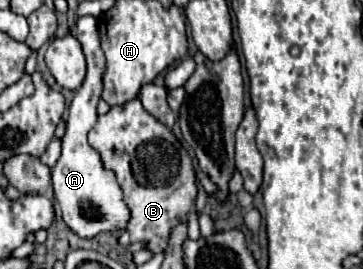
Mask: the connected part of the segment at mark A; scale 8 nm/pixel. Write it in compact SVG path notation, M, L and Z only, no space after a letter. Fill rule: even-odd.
M92 16L78 18L76 24L76 38L82 44L86 62L88 62L88 74L82 86L74 92L74 100L68 110L68 122L66 122L66 134L62 138L62 156L58 158L56 166L52 168L52 184L54 184L54 196L56 204L60 208L62 220L68 224L72 232L76 232L80 238L94 238L100 232L118 234L126 230L126 224L130 220L130 210L124 202L122 188L116 182L114 172L104 168L102 158L98 152L86 142L86 134L96 124L96 104L100 100L102 92L102 72L104 72L104 52L100 48L98 38L98 24Z

